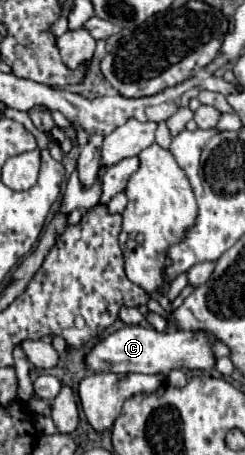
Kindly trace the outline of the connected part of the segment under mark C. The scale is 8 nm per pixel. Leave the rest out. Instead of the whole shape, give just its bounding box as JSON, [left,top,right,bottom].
[86,325,214,375]

